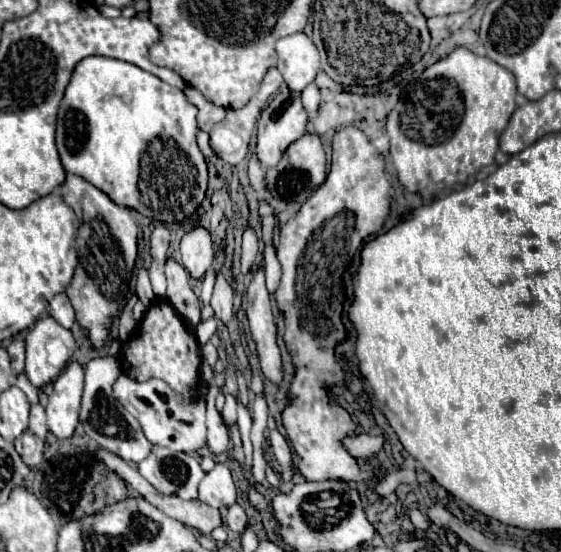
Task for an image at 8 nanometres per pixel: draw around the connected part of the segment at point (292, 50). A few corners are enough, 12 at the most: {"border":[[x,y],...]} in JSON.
{"border":[[304,32],[276,42],[278,70],[302,92],[320,70],[320,56]]}

